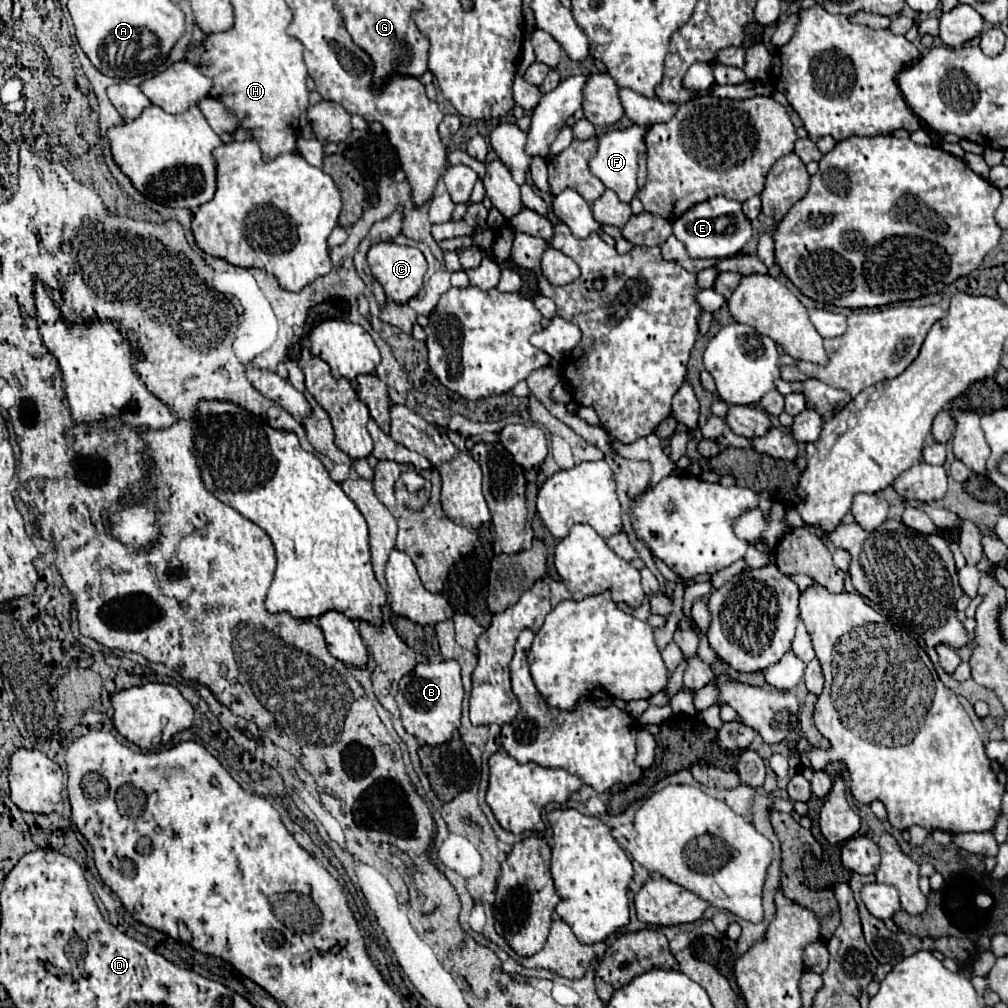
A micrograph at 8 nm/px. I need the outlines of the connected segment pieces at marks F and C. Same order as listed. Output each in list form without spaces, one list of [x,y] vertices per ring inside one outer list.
[[[632,125],[632,127],[624,129],[624,131],[620,131],[620,129],[608,131],[606,135],[600,137],[596,157],[590,161],[590,171],[592,171],[608,189],[616,191],[616,195],[618,195],[620,201],[624,201],[624,203],[630,203],[632,197],[634,197],[636,191],[638,191],[638,185],[636,185],[636,179],[638,179],[638,161],[640,161],[640,155],[646,155],[644,135],[646,135],[646,129],[642,129],[642,127],[638,127],[638,125]]]
[[[394,241],[376,243],[368,251],[368,265],[384,287],[386,297],[396,303],[406,303],[422,289],[426,259],[416,247],[398,245]]]

